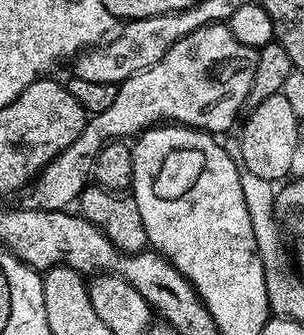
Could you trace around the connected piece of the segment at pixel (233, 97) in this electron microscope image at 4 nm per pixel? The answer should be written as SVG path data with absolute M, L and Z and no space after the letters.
M210 23L189 33L189 37L181 37L157 65L149 65L149 69L141 69L141 73L118 84L113 105L109 105L105 113L90 116L77 141L61 149L26 188L26 206L34 211L68 210L92 182L95 162L106 143L138 137L164 121L196 127L199 131L230 132L235 118L236 123L240 118L239 110L247 95L249 99L252 94L258 60L258 50L237 41L227 23Z

